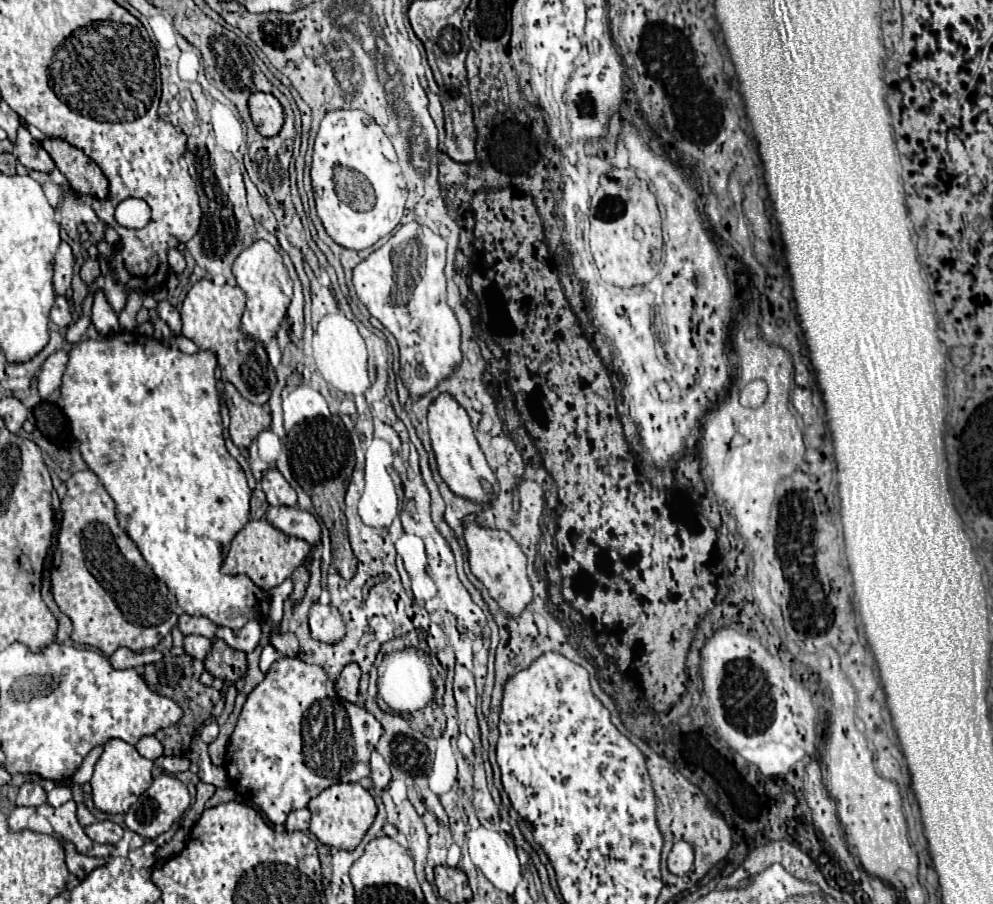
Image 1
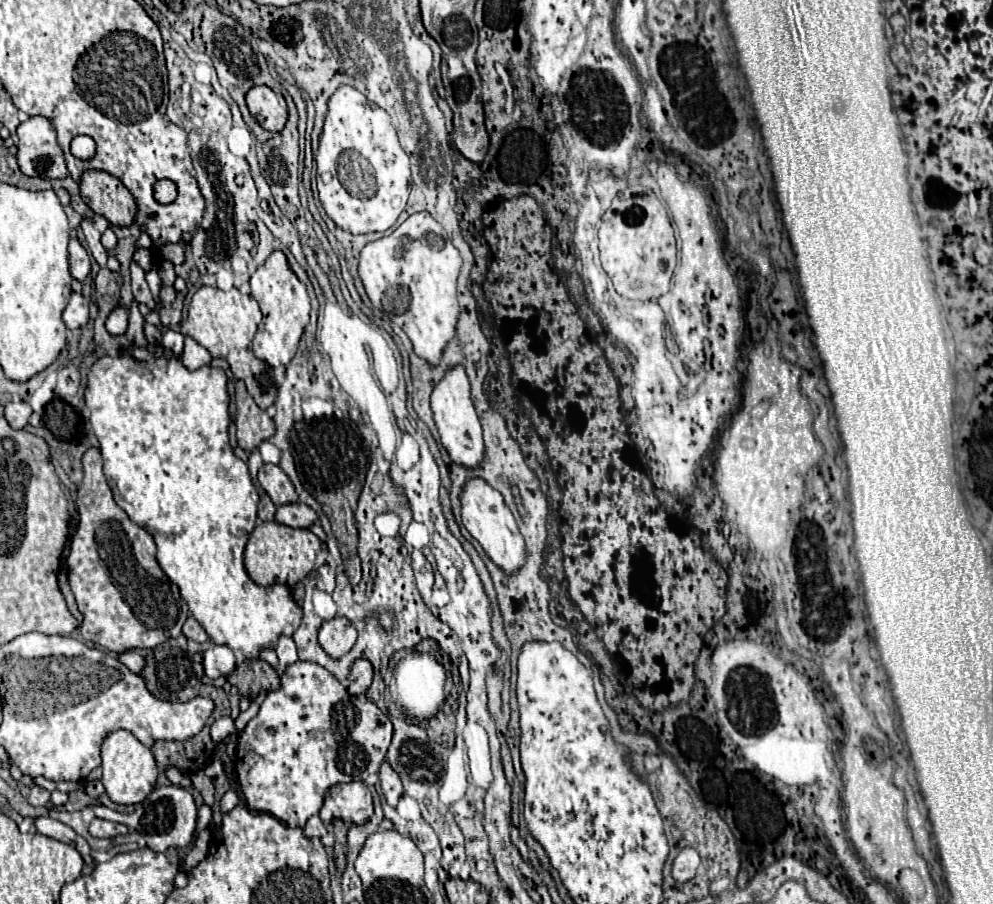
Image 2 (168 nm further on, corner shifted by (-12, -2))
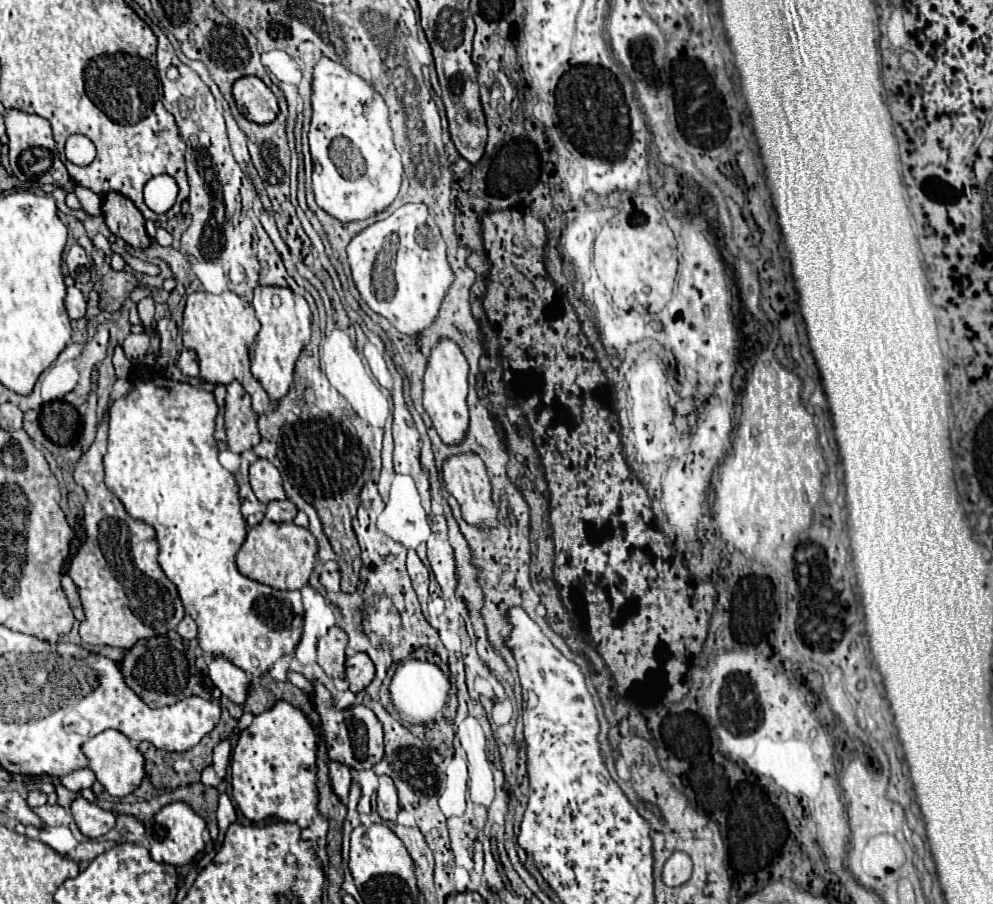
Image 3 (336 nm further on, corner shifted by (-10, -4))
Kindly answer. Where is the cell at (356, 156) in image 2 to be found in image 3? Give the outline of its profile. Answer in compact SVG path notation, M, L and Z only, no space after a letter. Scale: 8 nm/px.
M322 58L314 68L310 152L314 162L312 186L316 204L340 222L358 222L384 212L398 196L402 160L392 142L388 108L368 82L344 66Z

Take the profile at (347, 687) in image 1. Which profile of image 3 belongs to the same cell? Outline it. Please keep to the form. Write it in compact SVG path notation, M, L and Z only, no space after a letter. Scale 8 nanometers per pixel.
M358 652L358 654L350 656L350 658L346 658L346 678L350 682L350 690L354 694L358 694L374 678L374 664L372 664L372 660L364 652Z

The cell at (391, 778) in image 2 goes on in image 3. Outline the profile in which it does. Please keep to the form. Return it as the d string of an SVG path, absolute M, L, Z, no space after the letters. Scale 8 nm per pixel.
M380 776L380 786L378 786L378 814L384 820L396 820L398 814L398 796L396 796L396 786L390 776Z

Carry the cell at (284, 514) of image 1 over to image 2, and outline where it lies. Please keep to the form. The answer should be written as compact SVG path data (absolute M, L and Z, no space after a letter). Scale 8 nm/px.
M296 502L296 504L278 506L276 508L276 522L286 524L290 528L310 528L310 524L318 522L318 518L310 506Z

